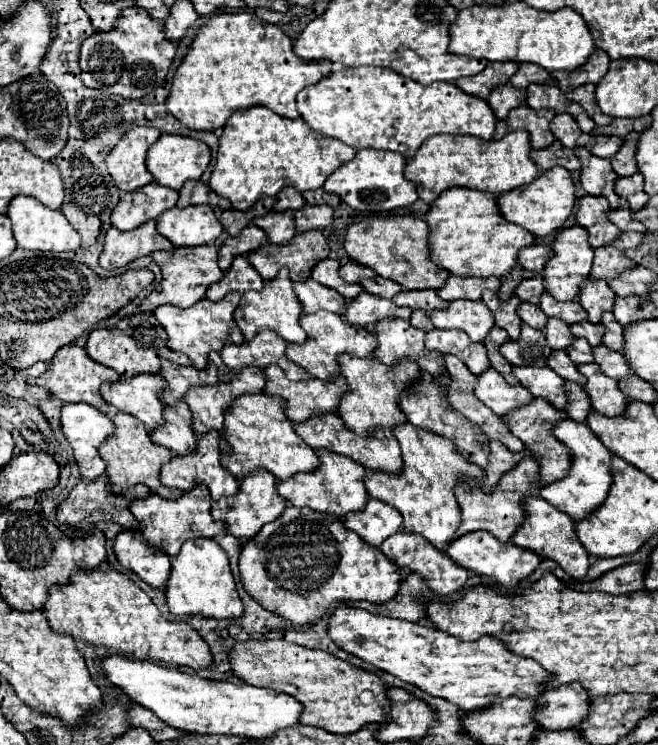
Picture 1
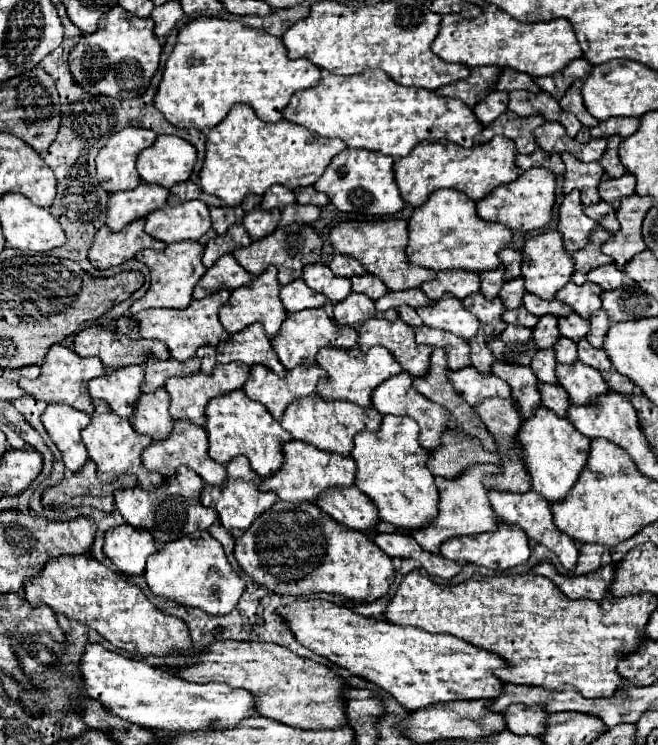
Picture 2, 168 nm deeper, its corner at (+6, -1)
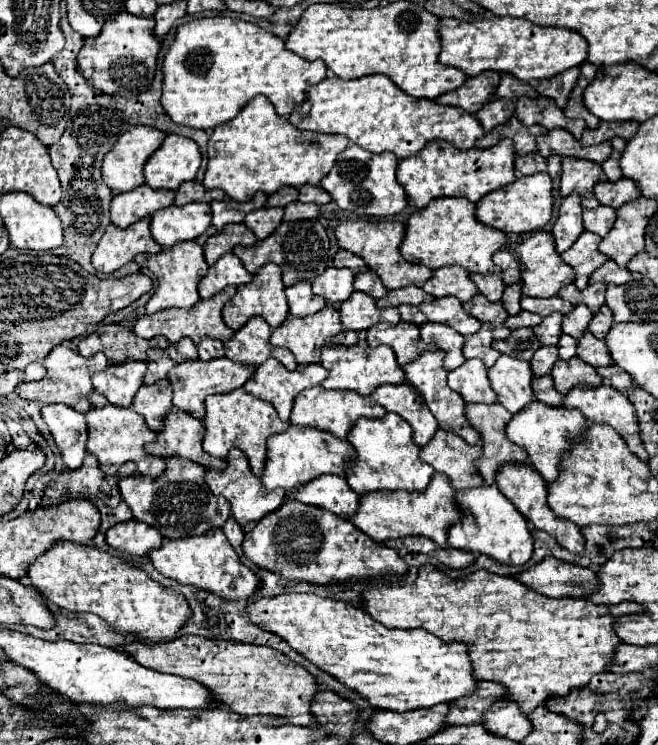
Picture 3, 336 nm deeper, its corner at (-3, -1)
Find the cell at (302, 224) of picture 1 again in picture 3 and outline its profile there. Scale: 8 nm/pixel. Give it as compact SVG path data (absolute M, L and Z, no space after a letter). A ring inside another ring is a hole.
M291 202L285 206L285 216L283 220L315 220L319 216L319 206L317 204L303 204L303 202Z

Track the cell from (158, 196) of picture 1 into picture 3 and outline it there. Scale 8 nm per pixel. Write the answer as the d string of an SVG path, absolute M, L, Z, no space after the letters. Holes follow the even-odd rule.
M143 184L135 190L115 194L111 200L111 222L119 228L127 228L143 216L151 216L161 208L171 206L175 192L171 190L153 190Z

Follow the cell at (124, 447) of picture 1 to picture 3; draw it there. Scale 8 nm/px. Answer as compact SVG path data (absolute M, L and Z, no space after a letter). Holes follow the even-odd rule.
M93 392L89 396L91 402L91 412L87 412L87 432L89 432L89 440L87 440L87 452L93 454L101 466L101 470L105 474L115 474L125 462L135 462L137 464L137 472L145 474L145 476L159 476L165 468L165 460L151 456L145 450L145 442L153 442L155 440L155 432L147 426L147 422L143 420L141 414L133 412L131 408L119 408L111 402L107 402L105 396Z

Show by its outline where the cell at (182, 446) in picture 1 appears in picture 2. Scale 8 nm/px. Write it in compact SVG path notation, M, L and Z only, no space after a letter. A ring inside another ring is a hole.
M164 388L140 396L138 408L134 412L134 420L130 420L134 430L158 442L166 440L172 434L172 426L174 426L174 418L168 412L168 404L170 404L170 396Z

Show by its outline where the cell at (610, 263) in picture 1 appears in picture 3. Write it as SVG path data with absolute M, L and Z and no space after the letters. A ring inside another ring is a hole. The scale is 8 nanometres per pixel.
M583 232L577 242L561 254L561 258L575 270L575 286L583 290L589 284L589 276L595 268L603 266L607 262L607 256L603 256L597 246L599 246L601 236Z

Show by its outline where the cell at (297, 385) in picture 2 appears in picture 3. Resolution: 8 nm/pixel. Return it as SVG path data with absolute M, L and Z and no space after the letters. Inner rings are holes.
M269 358L261 366L257 366L255 374L243 388L249 394L255 394L257 398L273 404L279 418L283 422L289 422L295 396L305 388L319 386L325 378L327 370L321 364L309 364L289 372L279 360Z

